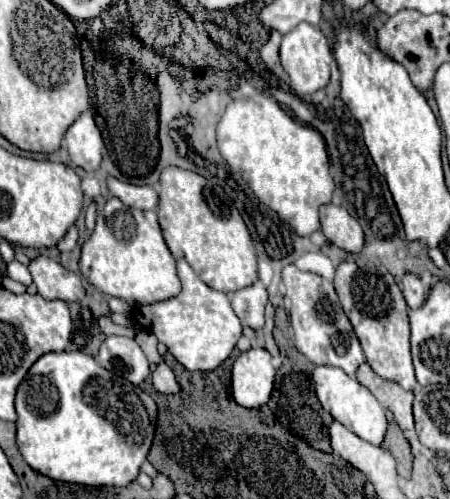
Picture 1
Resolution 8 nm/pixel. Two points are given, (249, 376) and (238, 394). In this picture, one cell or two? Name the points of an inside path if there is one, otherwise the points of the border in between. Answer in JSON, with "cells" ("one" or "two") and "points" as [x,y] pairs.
{"cells":"one","points":[[244,385]]}

